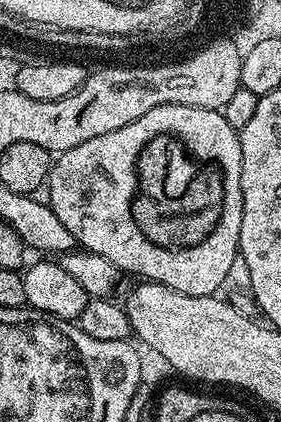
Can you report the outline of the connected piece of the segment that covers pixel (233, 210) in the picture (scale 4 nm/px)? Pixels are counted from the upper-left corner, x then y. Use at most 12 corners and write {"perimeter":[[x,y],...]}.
{"perimeter":[[157,105],[52,162],[82,250],[186,295],[228,282],[241,141]]}

